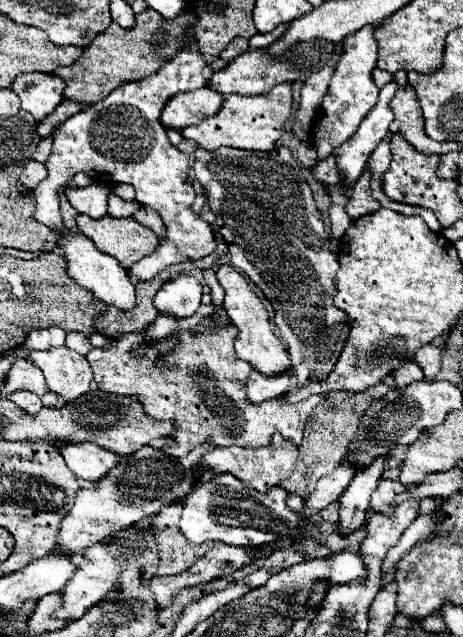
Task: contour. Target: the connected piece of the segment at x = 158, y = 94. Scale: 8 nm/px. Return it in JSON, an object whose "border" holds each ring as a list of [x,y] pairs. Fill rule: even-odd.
{"border":[[[186,42],[184,50],[170,60],[162,70],[154,76],[148,76],[144,80],[122,84],[118,90],[114,90],[108,98],[86,106],[82,112],[68,118],[64,124],[60,124],[54,132],[54,146],[52,154],[46,162],[48,178],[34,188],[36,196],[36,214],[34,218],[42,224],[46,224],[50,230],[62,230],[62,218],[60,218],[60,190],[64,190],[74,174],[84,172],[94,182],[112,184],[112,182],[124,182],[134,186],[136,200],[144,206],[154,208],[168,232],[160,246],[154,250],[154,254],[138,260],[128,276],[134,282],[148,282],[156,274],[160,274],[166,266],[188,262],[188,260],[200,260],[214,252],[214,232],[208,222],[204,222],[200,216],[192,212],[192,204],[196,198],[194,186],[188,182],[188,156],[180,152],[176,146],[170,144],[166,136],[166,128],[160,122],[162,108],[166,106],[168,98],[172,98],[178,92],[190,92],[198,88],[208,86],[208,76],[214,74],[214,68],[208,66],[196,44]]]}

